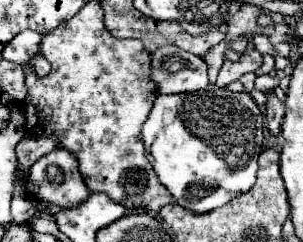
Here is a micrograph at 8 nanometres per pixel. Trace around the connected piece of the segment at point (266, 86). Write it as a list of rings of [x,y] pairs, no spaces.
[[[260,75],[256,77],[256,89],[262,93],[270,93],[274,87],[280,85],[279,77],[270,77],[270,75]]]

